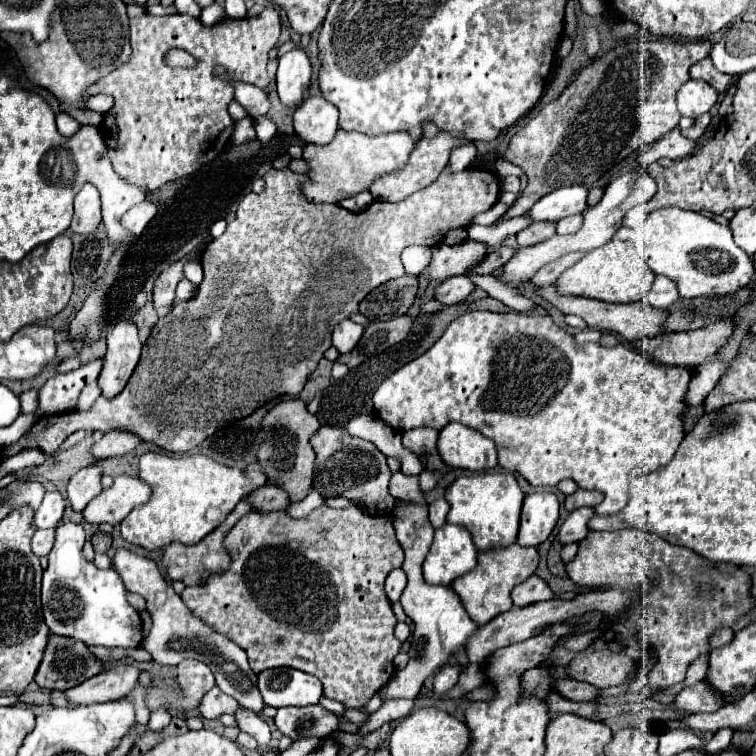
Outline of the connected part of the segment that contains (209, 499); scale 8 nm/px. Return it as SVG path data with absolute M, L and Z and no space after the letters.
M146 453L138 461L138 471L138 477L150 485L152 497L148 503L134 507L120 523L120 529L128 543L148 551L168 547L174 541L182 545L196 545L226 519L242 497L266 485L266 477L258 463L250 463L244 471L240 471L220 465L206 455L168 457L160 453Z

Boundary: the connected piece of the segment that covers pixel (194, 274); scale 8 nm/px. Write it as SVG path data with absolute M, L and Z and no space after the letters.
M196 259L188 261L188 265L184 267L184 273L186 273L186 279L190 279L194 285L200 285L200 281L202 281L202 265Z

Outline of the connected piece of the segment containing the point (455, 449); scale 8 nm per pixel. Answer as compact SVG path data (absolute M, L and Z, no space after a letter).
M448 423L440 431L438 453L446 465L476 473L498 465L494 441L462 423Z

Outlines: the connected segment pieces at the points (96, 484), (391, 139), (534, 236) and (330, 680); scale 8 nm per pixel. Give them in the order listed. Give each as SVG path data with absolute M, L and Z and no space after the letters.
M88 465L80 469L68 483L68 503L72 509L82 511L102 491L102 467Z
M338 129L336 137L328 145L304 145L304 161L308 163L308 181L302 183L302 195L314 203L338 203L340 199L352 197L384 173L392 173L406 165L416 141L404 133L388 133L368 137L358 131Z
M534 221L530 227L518 233L518 245L530 247L530 245L542 243L544 239L550 239L554 233L556 233L556 222Z
M326 505L314 509L308 517L304 519L292 519L286 515L286 511L276 511L276 513L248 513L246 517L242 517L224 537L224 549L228 551L228 555L232 557L232 565L228 567L228 571L224 573L216 573L214 577L210 577L204 585L200 587L186 587L182 591L182 601L188 605L188 609L200 617L202 621L210 623L212 629L216 629L218 633L228 635L234 643L238 643L250 661L250 669L254 673L260 673L264 669L272 669L272 667L292 667L292 669L300 669L304 673L310 673L314 677L318 677L324 685L324 697L334 699L344 703L348 709L362 709L374 693L378 693L388 681L390 677L396 673L394 667L394 657L398 655L402 643L394 637L394 627L396 627L396 617L392 613L392 607L384 595L384 581L388 577L388 573L392 569L402 567L404 561L404 553L402 547L396 539L396 533L392 529L392 521L388 515L374 515L368 513L366 509L358 507L358 505L350 505L344 509L330 509Z

